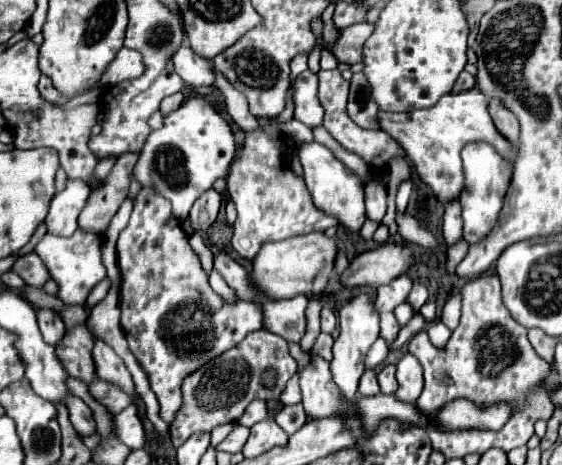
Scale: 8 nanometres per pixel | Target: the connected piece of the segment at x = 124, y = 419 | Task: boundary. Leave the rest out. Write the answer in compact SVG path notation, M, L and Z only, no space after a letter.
M129 405L119 415L115 415L115 427L117 427L117 437L127 447L131 447L131 449L145 447L147 437L145 437L141 421L137 417L137 407L135 405Z

